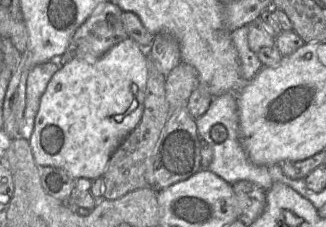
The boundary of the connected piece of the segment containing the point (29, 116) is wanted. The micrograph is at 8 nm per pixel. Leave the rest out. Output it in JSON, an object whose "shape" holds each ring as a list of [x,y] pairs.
{"shape":[[[45,62],[35,66],[29,72],[26,82],[26,107],[20,127],[20,136],[22,138],[27,140],[30,139],[34,129],[35,118],[39,110],[41,97],[50,79],[61,66],[62,65],[52,62]]]}

